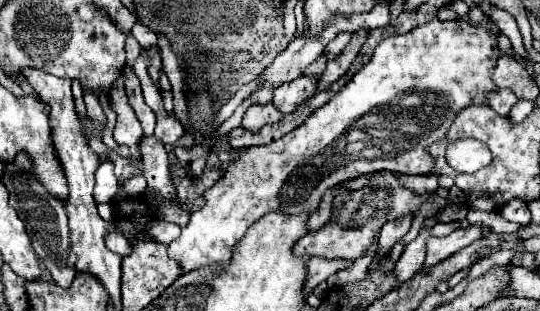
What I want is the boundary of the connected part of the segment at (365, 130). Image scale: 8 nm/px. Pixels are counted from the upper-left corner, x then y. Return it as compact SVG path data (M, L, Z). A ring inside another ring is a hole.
M467 16L451 22L433 18L421 28L413 28L413 32L387 36L377 44L371 60L301 126L271 144L243 148L239 158L229 162L223 178L205 192L205 206L191 214L191 220L181 230L181 236L167 246L169 256L179 260L183 272L213 262L227 264L233 254L233 246L245 236L247 228L267 212L315 212L325 190L379 170L421 176L437 174L433 156L427 148L447 136L457 112L469 106L487 104L485 94L497 90L491 76L499 56L503 56L503 52L497 48L497 36L491 36L491 28L475 26Z

